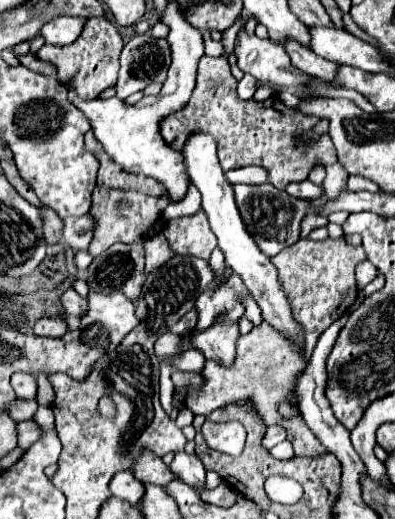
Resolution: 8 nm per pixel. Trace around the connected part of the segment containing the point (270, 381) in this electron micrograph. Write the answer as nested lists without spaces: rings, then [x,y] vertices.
[[[261,323],[261,325],[255,327],[249,335],[241,335],[241,337],[239,337],[239,341],[237,341],[237,359],[235,359],[235,365],[231,365],[229,369],[223,369],[223,365],[217,365],[217,363],[213,363],[213,361],[207,359],[205,369],[203,369],[203,373],[201,373],[201,375],[205,377],[205,389],[201,389],[201,393],[193,393],[193,397],[189,397],[189,401],[187,401],[187,407],[191,405],[191,413],[193,413],[193,415],[209,415],[211,411],[215,411],[215,409],[219,409],[219,407],[227,407],[227,405],[237,405],[237,407],[241,407],[241,405],[251,403],[253,409],[255,409],[255,413],[257,413],[261,419],[273,417],[277,425],[281,425],[281,427],[285,427],[285,429],[295,429],[295,425],[305,425],[305,423],[303,423],[303,421],[281,421],[281,415],[277,413],[277,405],[279,405],[281,401],[291,401],[291,403],[295,403],[295,401],[291,399],[291,391],[289,391],[289,389],[293,387],[293,377],[295,377],[295,373],[301,373],[301,369],[305,367],[305,363],[307,363],[307,361],[301,361],[301,353],[297,353],[297,345],[293,347],[293,341],[287,341],[287,337],[283,337],[283,333],[281,333],[279,329],[275,329],[275,327],[271,327],[269,323]]]

